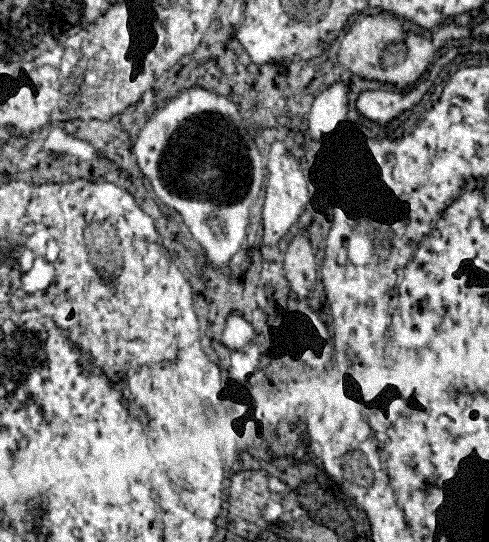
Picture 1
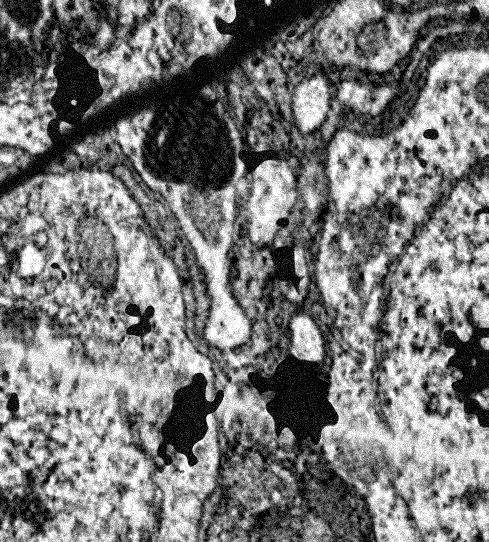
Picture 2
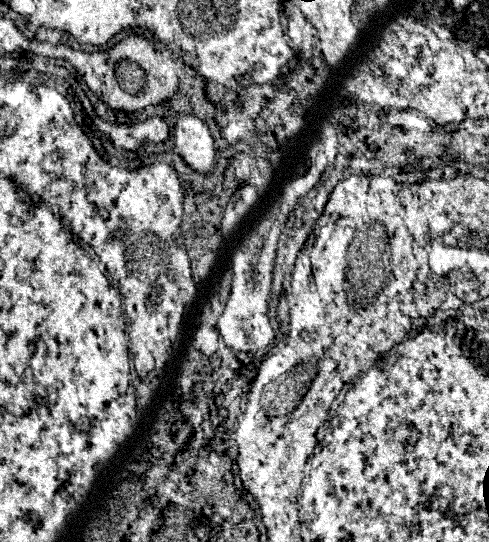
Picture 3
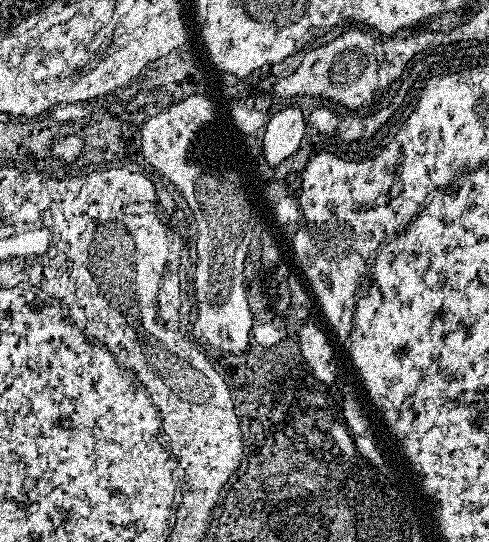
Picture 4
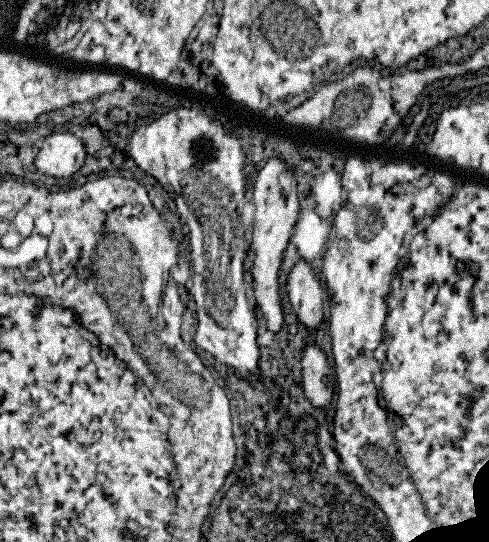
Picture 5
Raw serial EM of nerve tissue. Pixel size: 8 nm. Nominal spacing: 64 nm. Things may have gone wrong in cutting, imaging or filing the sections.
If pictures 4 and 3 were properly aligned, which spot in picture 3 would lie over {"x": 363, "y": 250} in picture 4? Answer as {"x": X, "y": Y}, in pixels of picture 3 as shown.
{"x": 115, "y": 266}

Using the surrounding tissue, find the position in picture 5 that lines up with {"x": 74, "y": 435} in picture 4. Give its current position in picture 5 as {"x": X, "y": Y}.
{"x": 78, "y": 450}

